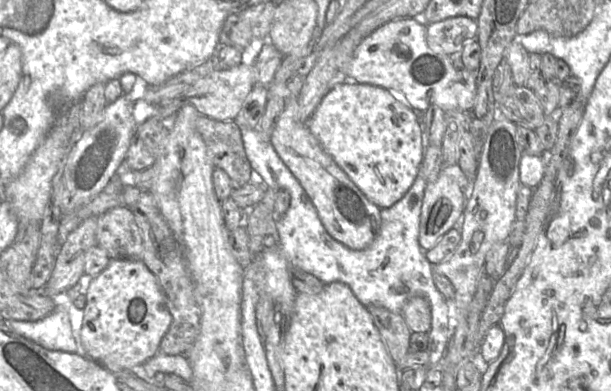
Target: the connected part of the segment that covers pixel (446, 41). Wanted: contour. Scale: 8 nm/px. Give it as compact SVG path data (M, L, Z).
M465 16L450 17L426 24L428 45L443 51L457 68L464 68L461 52L467 42L476 39L477 32L477 21Z

